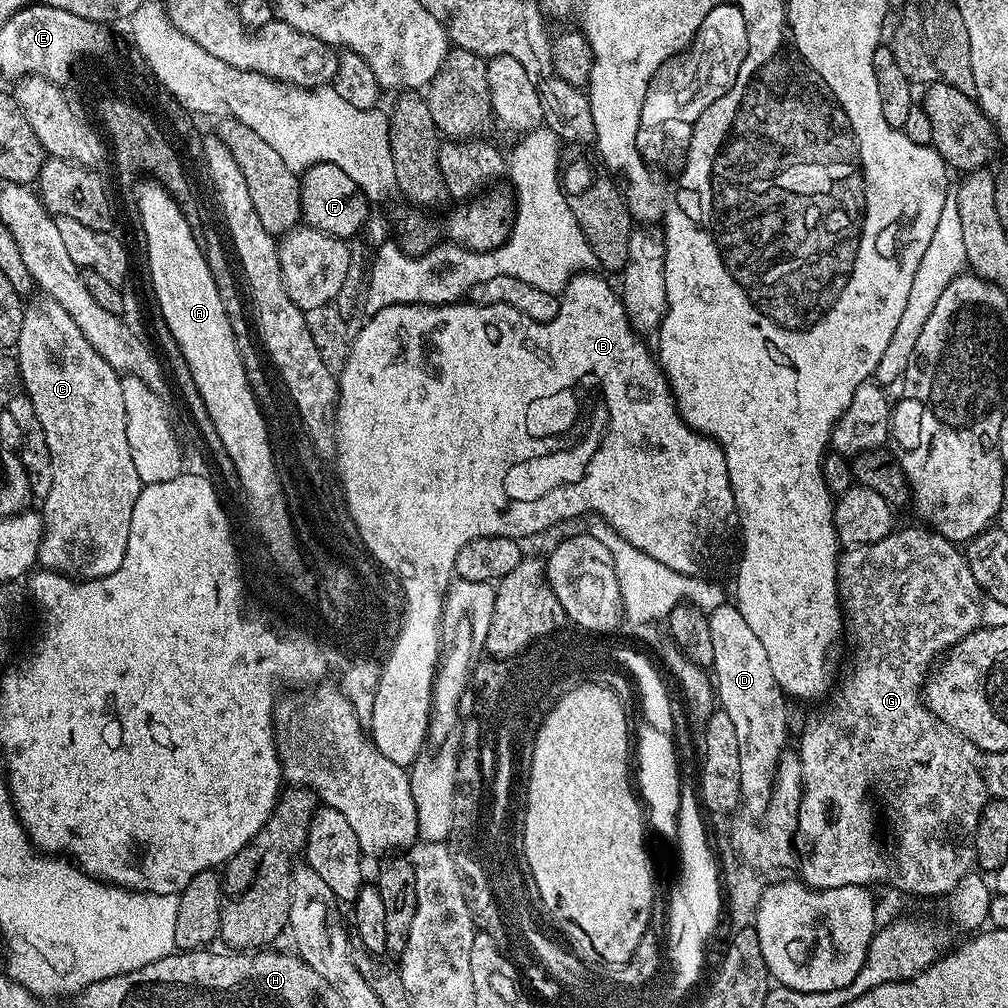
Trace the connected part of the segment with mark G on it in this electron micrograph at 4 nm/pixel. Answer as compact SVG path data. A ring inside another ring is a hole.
M919 526L920 528L901 528L897 527L888 536L882 538L881 541L870 542L868 545L854 545L852 547L845 547L840 553L840 559L837 560L838 578L836 579L836 590L840 594L840 606L844 613L844 626L846 629L846 636L852 639L852 665L848 668L848 673L840 680L840 685L835 685L834 691L831 693L830 699L827 701L828 712L816 712L804 724L804 733L800 736L800 748L798 747L798 755L800 757L800 765L802 766L802 782L804 783L804 797L801 798L800 809L797 812L796 831L794 833L794 848L798 853L798 864L800 860L800 873L799 879L807 884L810 888L837 888L838 886L854 886L859 884L861 886L873 886L879 880L889 880L894 887L900 892L909 892L912 896L941 896L947 897L949 894L955 892L956 888L962 882L962 878L966 878L966 874L973 871L976 864L976 831L978 830L978 822L980 815L986 805L990 803L990 797L986 790L986 782L984 781L984 774L982 771L982 753L980 749L974 746L974 742L970 742L966 738L962 738L962 734L958 734L958 730L954 730L950 726L946 726L946 722L942 722L937 718L928 705L924 703L924 682L928 679L930 673L933 671L934 665L937 663L938 658L943 657L948 649L954 647L958 642L962 642L962 638L966 638L966 634L973 632L975 628L981 627L982 624L982 591L981 588L974 580L974 575L971 574L970 566L967 565L967 558L965 553L961 551L957 545L948 540L941 532L932 531L931 527ZM885 780L888 783L888 824L892 827L892 841L888 844L888 853L884 853L884 844L876 837L876 820L872 817L872 804L868 801L868 791L871 790L875 784L880 784Z

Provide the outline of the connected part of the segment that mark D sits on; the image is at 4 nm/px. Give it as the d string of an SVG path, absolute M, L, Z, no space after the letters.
M724 603L713 612L707 613L708 621L710 622L710 642L714 642L714 662L712 663L711 671L714 673L714 692L718 697L719 707L726 713L730 714L730 719L734 722L734 730L738 733L738 762L740 763L740 803L743 811L749 817L760 818L768 810L769 800L772 796L774 787L774 773L779 769L780 757L784 755L788 744L788 712L784 709L786 697L778 686L778 682L774 678L773 671L770 670L770 658L766 658L766 650L762 646L762 642L758 642L758 638L754 634L754 630L750 630L750 625L746 623L746 618L742 618L742 614L736 608L735 603Z

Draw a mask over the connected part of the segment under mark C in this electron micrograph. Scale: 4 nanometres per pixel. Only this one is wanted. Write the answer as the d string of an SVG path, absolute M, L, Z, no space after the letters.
M39 298L33 304L29 303L24 309L22 318L22 330L18 334L14 345L18 380L24 383L24 392L28 395L30 411L36 416L36 420L42 426L42 434L46 438L46 446L50 450L50 462L54 470L54 482L50 482L50 494L42 501L42 519L44 521L44 538L40 543L38 564L41 569L49 572L57 572L59 576L68 576L71 580L101 580L107 575L112 575L118 566L122 566L122 558L126 558L126 542L130 542L130 516L134 514L134 502L138 502L138 494L141 490L141 482L138 478L138 470L134 470L134 458L130 458L130 442L126 442L126 406L122 406L121 377L111 366L86 342L86 334L78 330L74 318L62 310L49 298Z

